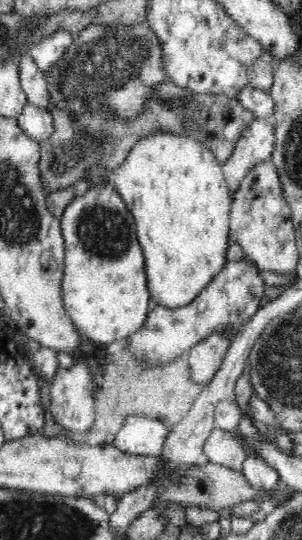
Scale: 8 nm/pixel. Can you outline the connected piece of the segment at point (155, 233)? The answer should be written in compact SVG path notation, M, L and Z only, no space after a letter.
M160 131L144 135L130 147L125 161L113 172L112 183L135 220L145 260L145 273L151 304L183 306L197 297L198 291L222 269L227 259L230 239L229 186L224 171L212 150L193 135Z

